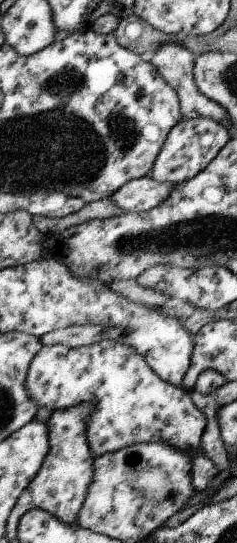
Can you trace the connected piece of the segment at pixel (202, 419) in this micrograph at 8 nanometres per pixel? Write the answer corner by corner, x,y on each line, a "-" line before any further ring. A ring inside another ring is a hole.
112,339
75,348
62,344
43,345
30,364
25,385
38,405
51,407
52,411
77,407
90,400
97,403
87,420
94,457
134,444
160,442
192,453
190,473
197,492
210,490
220,473
199,447
207,424
206,414
192,403
190,392
158,377
145,357
131,345

